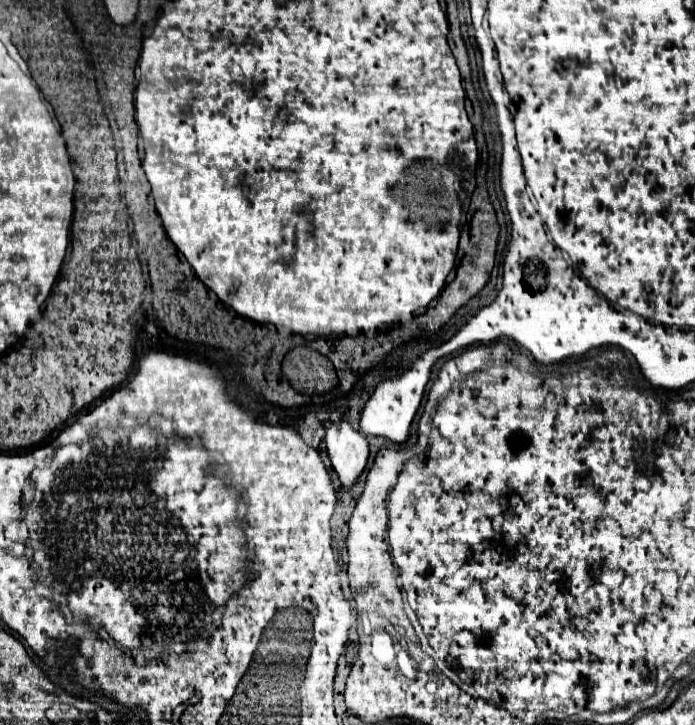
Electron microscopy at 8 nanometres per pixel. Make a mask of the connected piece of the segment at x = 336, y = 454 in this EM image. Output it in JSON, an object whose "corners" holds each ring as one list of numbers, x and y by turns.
{"corners":[[337,422,327,430,325,446,341,484,353,486,369,458,367,440,349,422]]}

